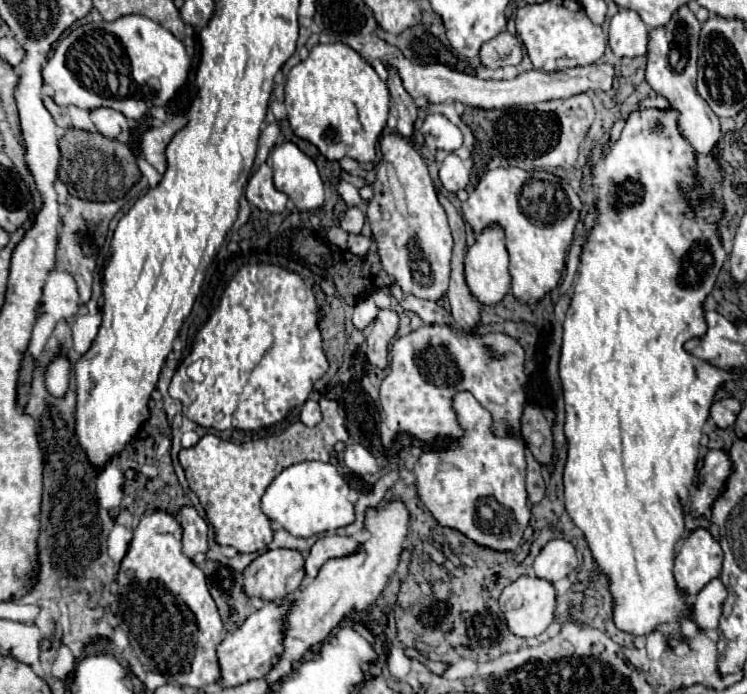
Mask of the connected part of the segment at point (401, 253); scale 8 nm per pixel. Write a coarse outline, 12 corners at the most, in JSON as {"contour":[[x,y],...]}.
{"contour":[[385,134],[367,220],[403,294],[439,302],[453,238],[425,160]]}

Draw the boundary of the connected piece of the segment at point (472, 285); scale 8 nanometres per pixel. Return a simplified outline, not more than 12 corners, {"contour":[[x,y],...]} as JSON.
{"contour":[[499,226],[475,236],[465,256],[465,282],[485,306],[511,286]]}

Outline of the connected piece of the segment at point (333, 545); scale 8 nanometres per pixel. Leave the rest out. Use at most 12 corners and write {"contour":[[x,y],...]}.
{"contour":[[321,536],[305,558],[305,574],[315,578],[327,558],[351,554],[351,536]]}

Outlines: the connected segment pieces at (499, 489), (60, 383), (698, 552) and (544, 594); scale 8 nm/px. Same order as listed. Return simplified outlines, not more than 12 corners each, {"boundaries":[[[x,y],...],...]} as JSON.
{"boundaries":[[[457,392],[463,436],[415,464],[437,522],[493,550],[529,524],[525,444]],[[55,356],[45,368],[45,388],[51,396],[65,396],[71,362]],[[693,530],[675,558],[675,580],[695,596],[719,576],[723,550]],[[519,576],[499,598],[511,632],[539,636],[555,618],[555,588]]]}

